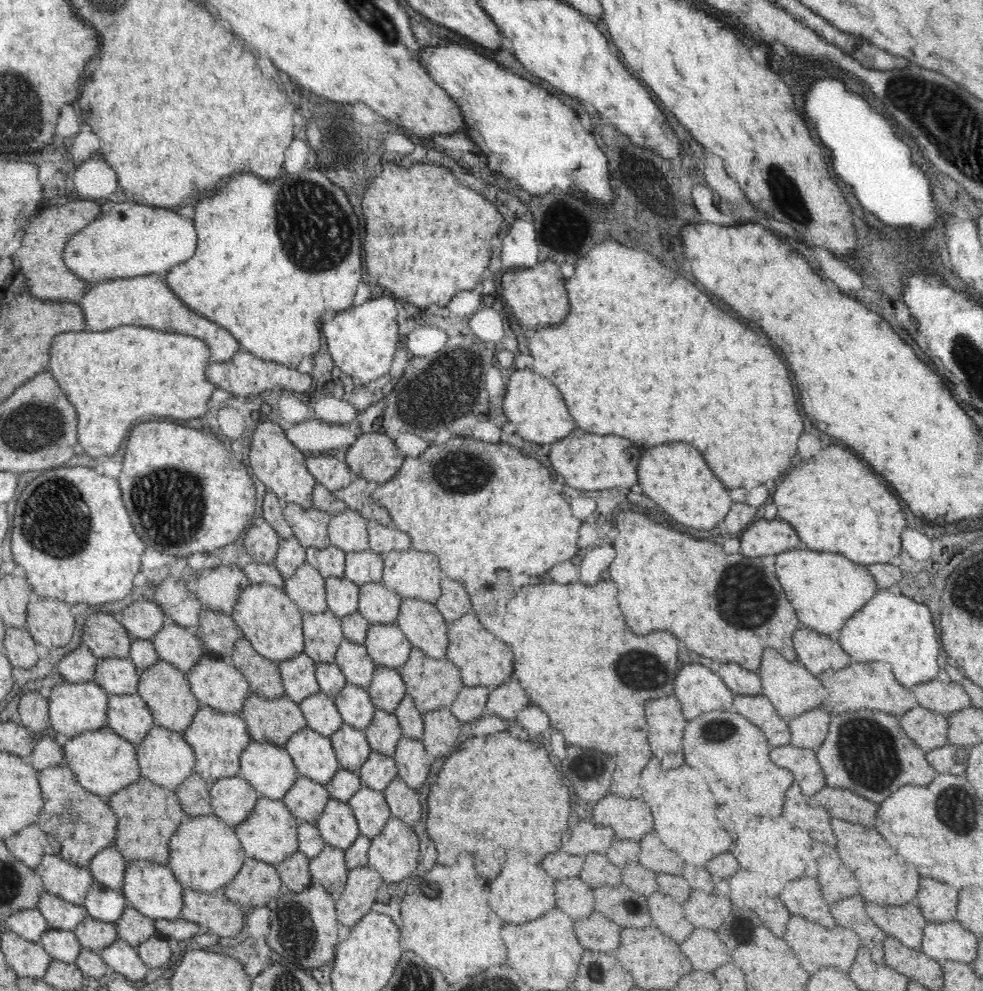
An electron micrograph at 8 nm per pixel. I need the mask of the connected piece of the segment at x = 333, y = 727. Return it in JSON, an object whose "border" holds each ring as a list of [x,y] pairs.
{"border":[[[320,691],[304,698],[299,703],[299,707],[304,713],[307,726],[312,727],[324,737],[332,737],[335,734],[334,732],[344,723],[334,700]]]}

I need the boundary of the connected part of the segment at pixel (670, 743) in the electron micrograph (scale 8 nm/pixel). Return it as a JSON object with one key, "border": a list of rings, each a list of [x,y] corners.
{"border":[[[677,696],[652,699],[645,703],[647,732],[652,746],[652,754],[666,768],[682,766],[682,732],[687,720],[682,713],[681,702]]]}

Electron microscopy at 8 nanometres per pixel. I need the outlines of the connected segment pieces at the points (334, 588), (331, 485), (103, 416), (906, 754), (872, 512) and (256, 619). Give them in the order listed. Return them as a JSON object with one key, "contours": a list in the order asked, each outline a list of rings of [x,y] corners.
{"contours":[[[[345,576],[324,578],[324,585],[326,585],[328,610],[339,617],[359,612],[359,585]]],[[[330,452],[325,456],[321,454],[314,458],[306,458],[306,465],[317,483],[322,484],[329,491],[344,489],[355,478],[350,466]]],[[[132,325],[117,326],[116,328],[100,332],[85,330],[82,332],[60,332],[52,338],[48,356],[48,366],[50,366],[48,372],[52,373],[54,378],[58,380],[60,389],[66,393],[66,396],[70,398],[70,402],[78,410],[78,418],[76,418],[76,420],[80,420],[78,444],[84,449],[84,454],[88,454],[92,458],[98,458],[98,456],[104,456],[104,454],[108,456],[108,454],[118,452],[118,448],[122,446],[124,438],[128,436],[128,430],[134,424],[138,424],[138,422],[146,422],[146,420],[152,420],[152,418],[184,418],[184,420],[188,420],[188,418],[200,418],[200,416],[204,416],[208,412],[208,402],[212,398],[212,392],[218,389],[216,385],[212,385],[212,382],[207,380],[206,373],[204,373],[210,364],[210,348],[206,345],[206,341],[182,333],[171,333]]],[[[846,712],[832,716],[828,735],[816,749],[816,758],[830,787],[841,787],[875,803],[886,800],[902,786],[926,786],[938,772],[926,759],[926,751],[900,728],[900,722],[886,712]]],[[[838,446],[824,448],[810,462],[790,470],[784,482],[777,488],[773,494],[773,502],[778,509],[777,518],[792,525],[808,549],[841,554],[859,565],[890,562],[890,558],[902,550],[900,536],[902,530],[906,528],[906,516],[900,508],[900,502],[866,464],[862,464],[852,452],[844,448]]],[[[265,583],[250,584],[240,593],[232,608],[231,617],[237,624],[241,635],[250,641],[258,653],[271,661],[282,662],[304,653],[302,610],[285,593],[284,589]]]]}

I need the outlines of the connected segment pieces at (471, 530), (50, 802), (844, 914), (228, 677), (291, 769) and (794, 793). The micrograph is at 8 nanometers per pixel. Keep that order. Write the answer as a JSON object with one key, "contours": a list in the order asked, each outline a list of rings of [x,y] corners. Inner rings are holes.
{"contours":[[[[461,438],[458,443],[448,442],[444,446],[432,446],[432,451],[425,452],[424,455],[406,455],[403,466],[389,482],[372,486],[371,496],[377,504],[388,509],[392,525],[408,533],[412,541],[411,548],[434,553],[445,575],[453,579],[476,578],[476,574],[480,574],[480,568],[488,570],[488,564],[494,556],[502,560],[502,552],[522,558],[524,570],[528,570],[528,574],[544,574],[552,566],[572,560],[576,556],[580,538],[578,530],[582,526],[582,522],[572,516],[564,495],[552,489],[550,474],[544,464],[524,456],[522,449],[508,443],[478,442]],[[480,446],[484,446],[484,452],[488,452],[492,466],[484,462],[476,452],[480,450]]],[[[65,765],[39,771],[38,783],[42,789],[44,806],[37,824],[45,832],[50,854],[79,867],[88,867],[90,860],[104,848],[113,845],[116,838],[116,815],[105,798],[86,790],[76,780],[76,774]]],[[[860,894],[856,896],[858,896],[858,902],[854,902],[852,908],[832,908],[830,912],[842,927],[851,929],[857,934],[861,944],[870,950],[874,962],[884,964],[886,954],[884,943],[888,934],[884,933],[866,912],[864,898]]],[[[206,656],[186,672],[190,690],[200,704],[225,713],[241,712],[251,695],[246,676],[228,660]]],[[[252,740],[240,754],[238,776],[248,781],[260,797],[279,801],[299,775],[284,747]]],[[[794,783],[784,798],[784,816],[798,822],[798,828],[806,828],[814,840],[820,840],[824,844],[832,844],[828,848],[834,848],[836,834],[830,826],[830,814],[820,805],[812,805],[810,799],[802,794],[800,786]]]]}

